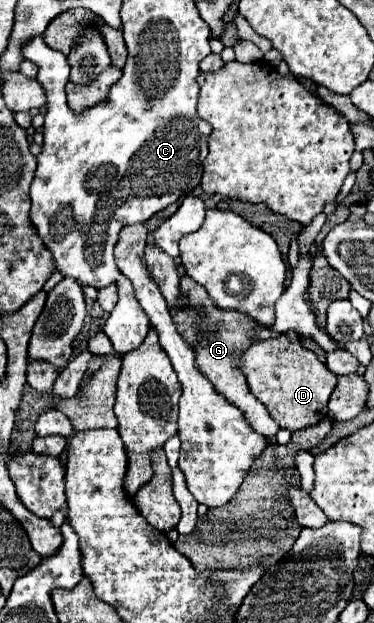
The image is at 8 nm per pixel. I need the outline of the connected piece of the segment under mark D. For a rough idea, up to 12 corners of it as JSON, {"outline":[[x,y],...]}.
{"outline":[[293,330],[255,342],[241,370],[285,430],[327,416],[337,376]]}

